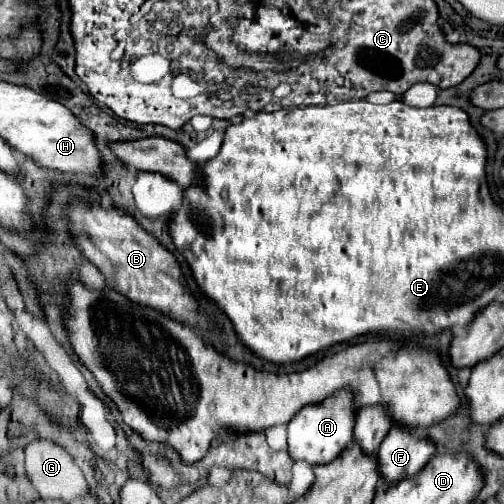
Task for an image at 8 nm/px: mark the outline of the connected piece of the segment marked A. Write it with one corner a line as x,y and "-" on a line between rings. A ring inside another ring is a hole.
340,390
318,404
304,406
288,424
288,452
294,460
302,458
312,464
324,464
336,458
348,442
352,442
354,436
354,424
356,424
356,410
354,410
354,396
352,390

